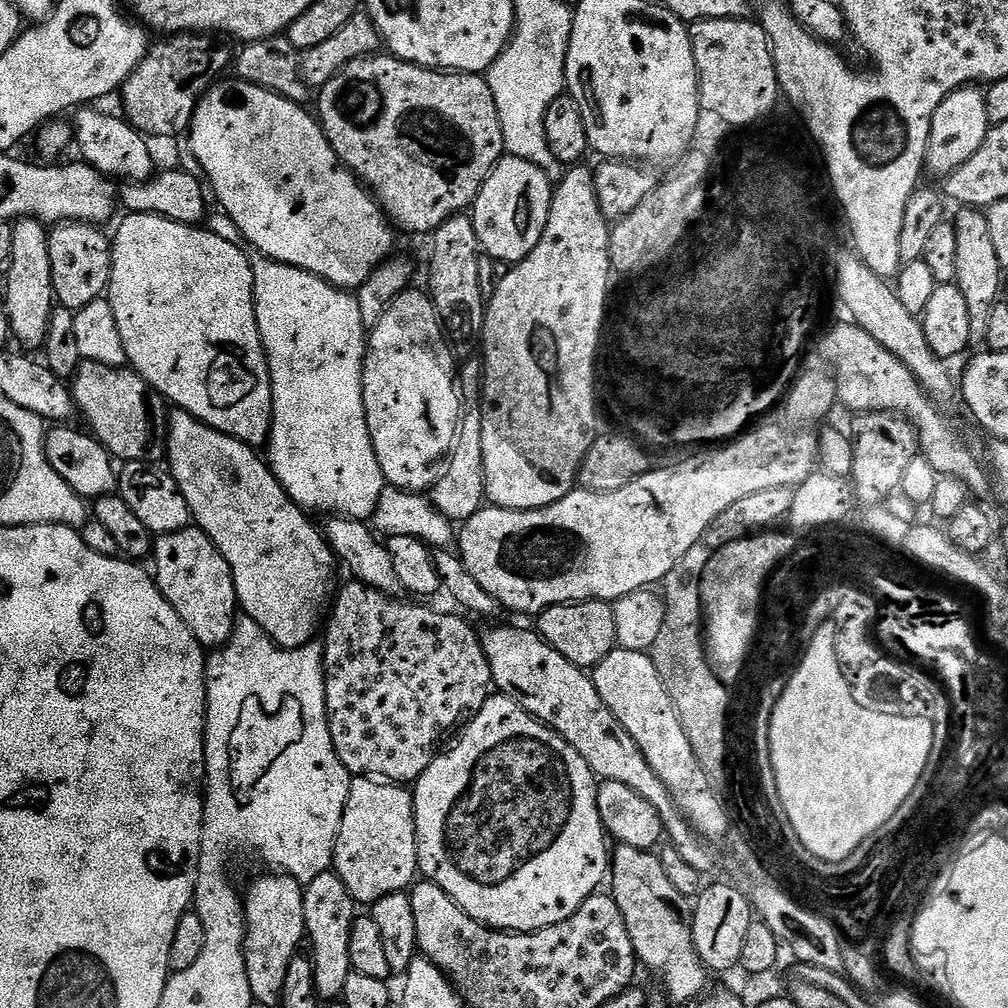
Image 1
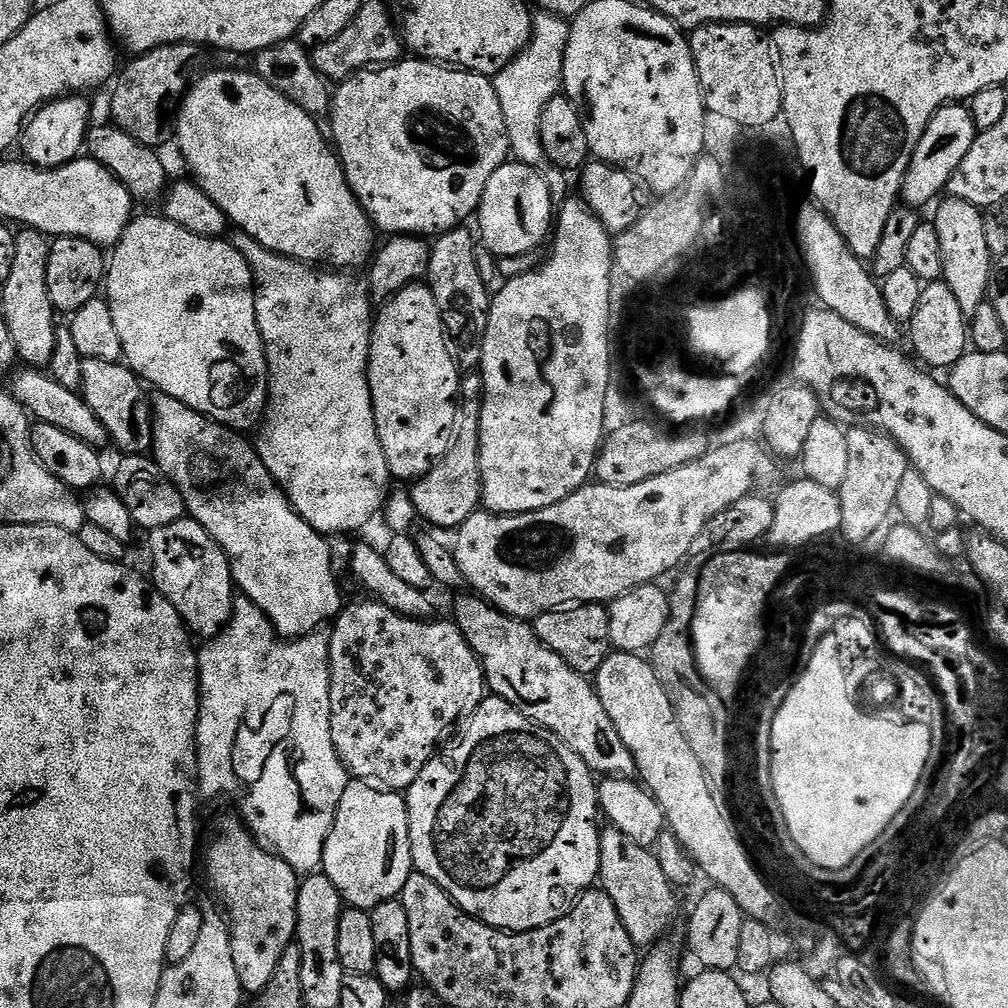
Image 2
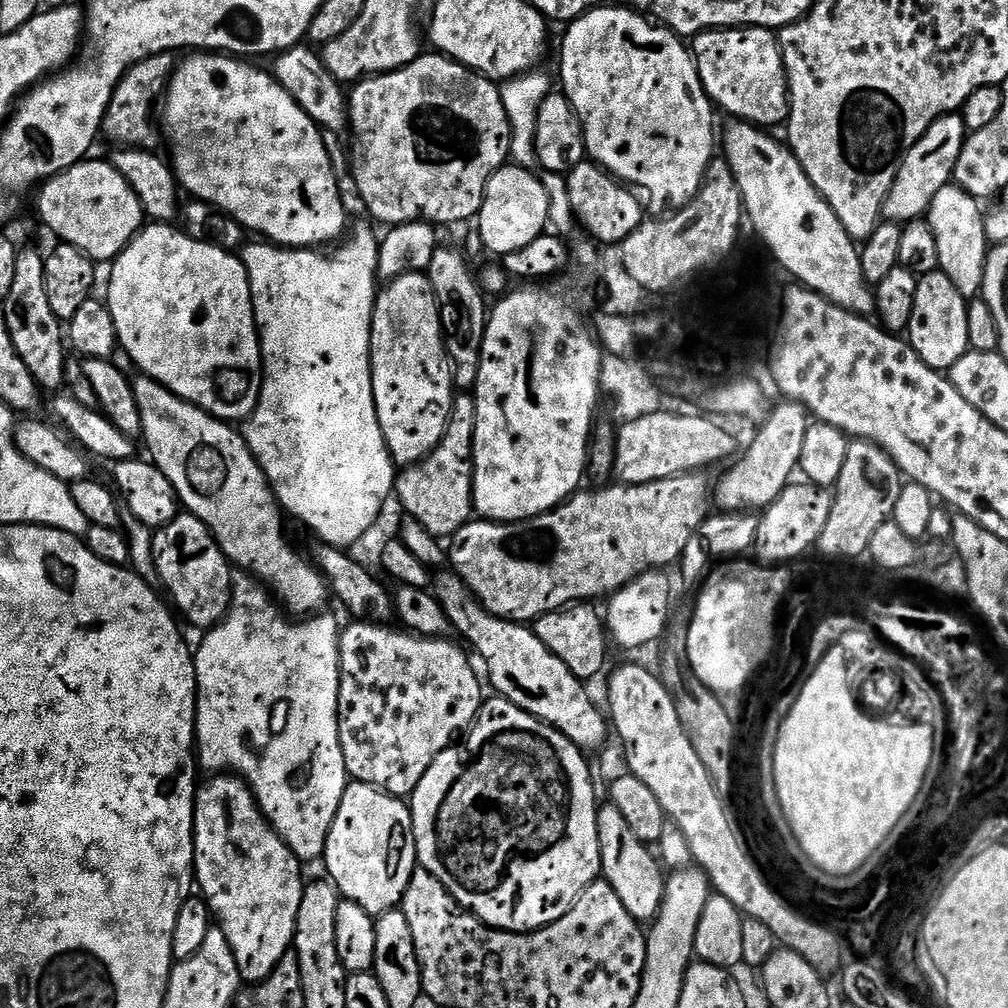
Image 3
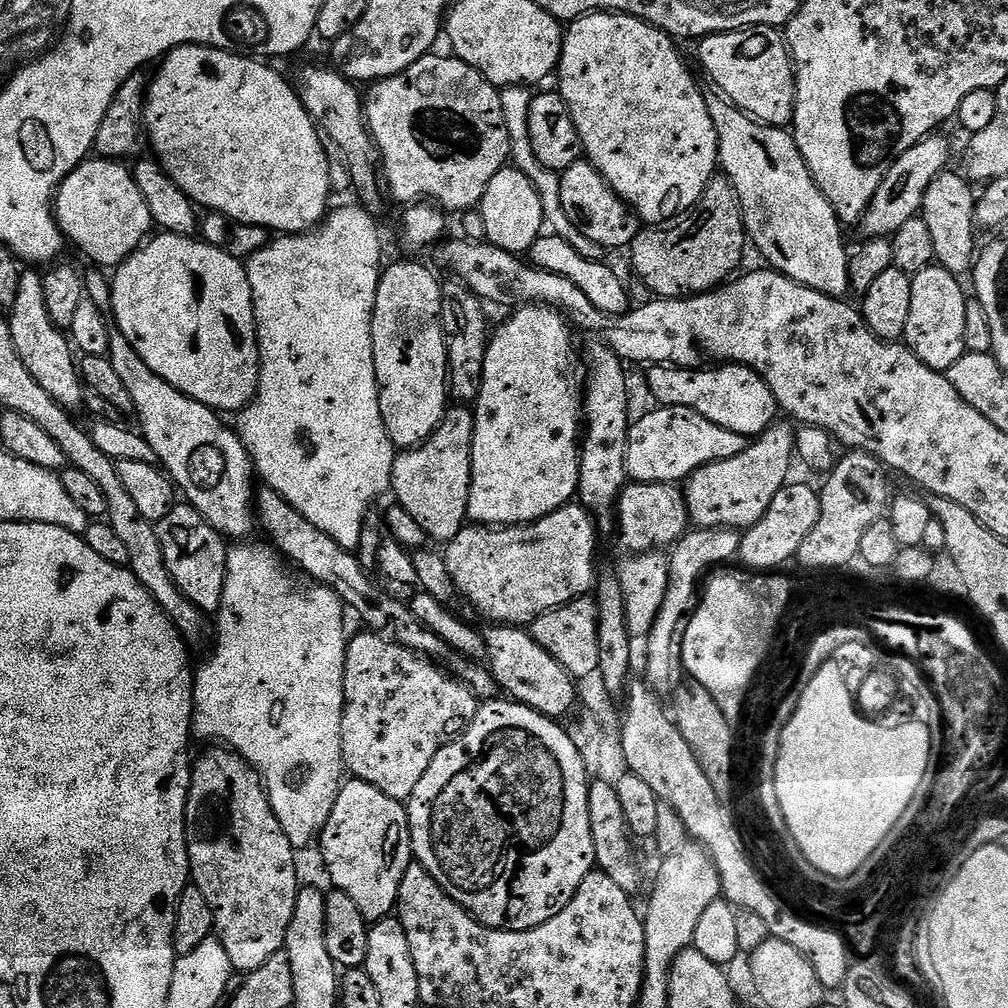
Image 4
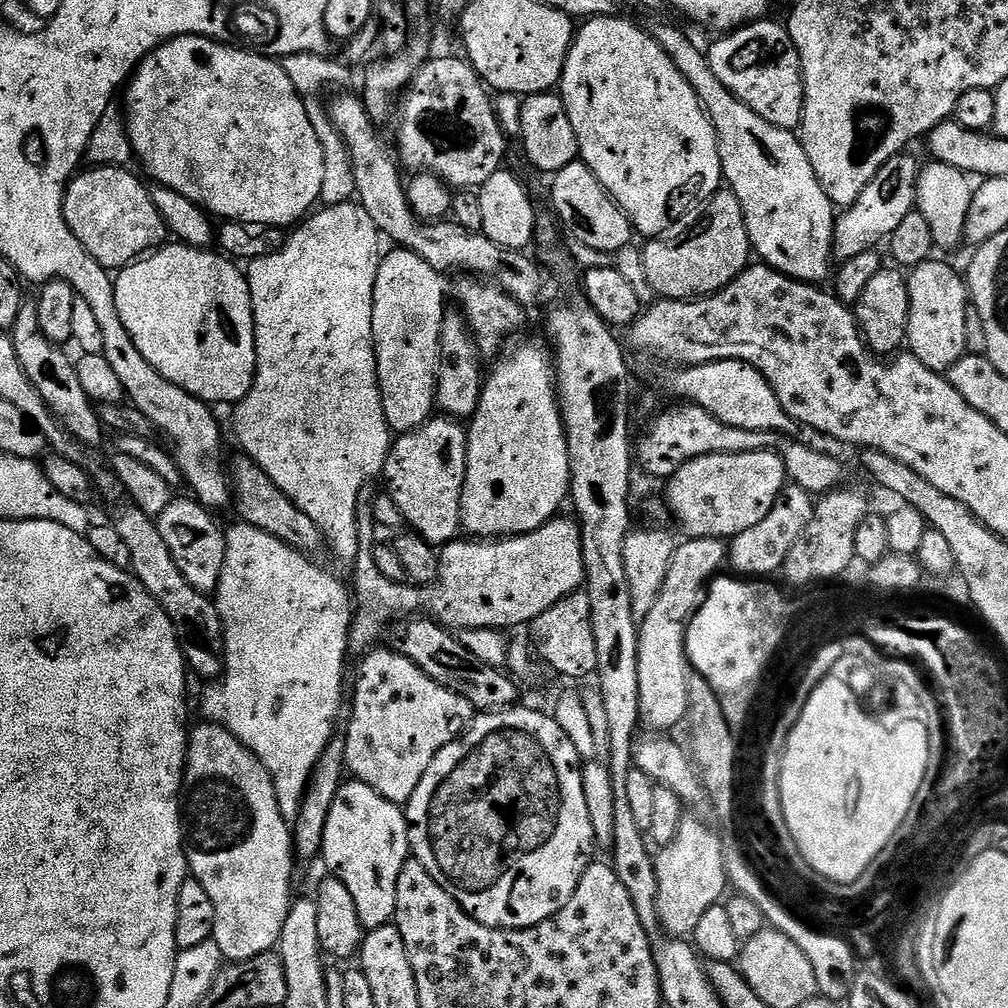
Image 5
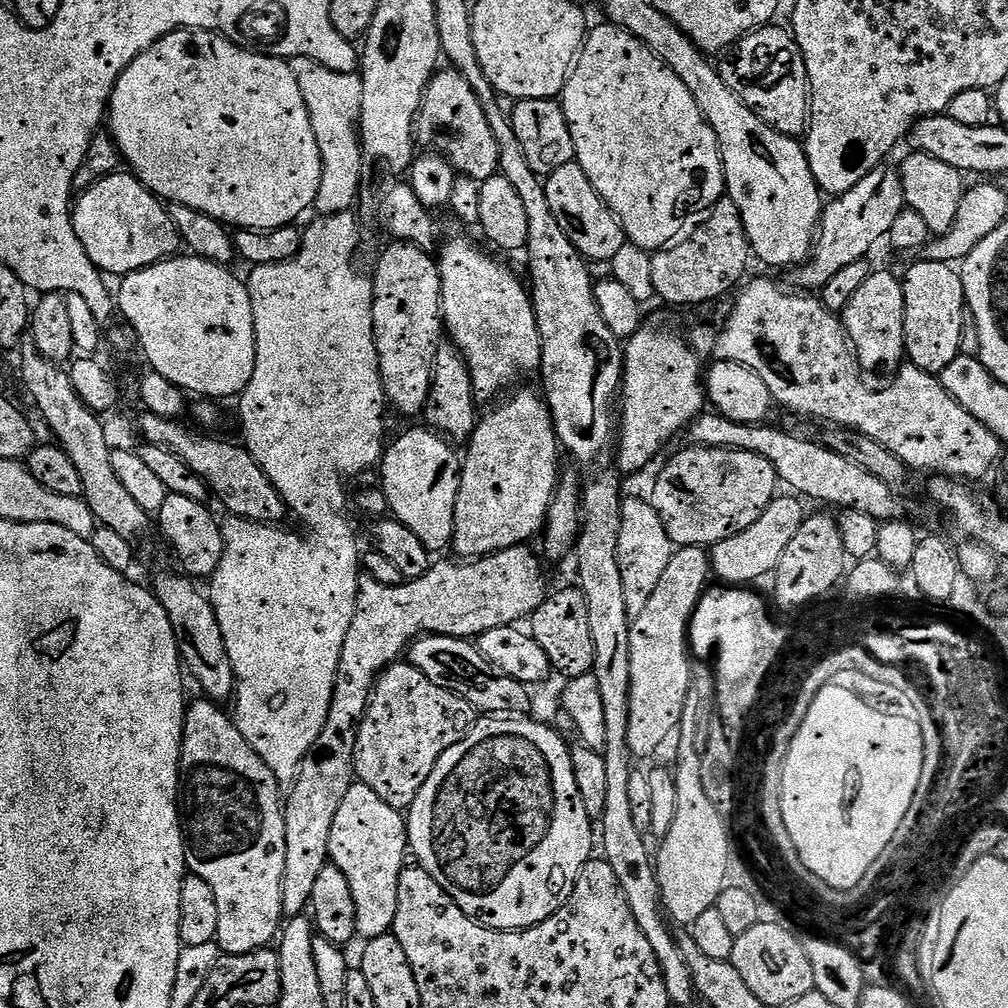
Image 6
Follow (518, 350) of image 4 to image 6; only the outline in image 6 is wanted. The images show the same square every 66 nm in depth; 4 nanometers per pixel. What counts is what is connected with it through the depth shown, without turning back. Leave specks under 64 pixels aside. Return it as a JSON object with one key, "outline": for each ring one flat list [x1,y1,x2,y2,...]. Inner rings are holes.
{"outline":[[539,391,515,392,511,393,513,396,509,400,501,399,501,404,493,412,479,417,474,434,467,441,468,453,462,456,458,502,454,506,454,534,450,545,451,551,457,552,457,557,479,558,527,545,532,542,528,540,535,536,537,539,545,527,548,508,552,505,552,496,562,475,562,449,543,395]]}

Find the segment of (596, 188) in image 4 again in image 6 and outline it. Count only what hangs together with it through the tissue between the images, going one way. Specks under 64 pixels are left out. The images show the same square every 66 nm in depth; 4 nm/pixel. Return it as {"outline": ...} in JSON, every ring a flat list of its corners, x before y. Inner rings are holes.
{"outline":[[575,162,566,166,558,166,558,170,551,172,544,180,546,198,550,201,550,210,554,210,554,218,558,218,566,238,580,251,585,261,604,260,611,262,614,254,622,250,626,237,620,220,602,202,598,190,590,186,590,178,586,178,586,170]]}

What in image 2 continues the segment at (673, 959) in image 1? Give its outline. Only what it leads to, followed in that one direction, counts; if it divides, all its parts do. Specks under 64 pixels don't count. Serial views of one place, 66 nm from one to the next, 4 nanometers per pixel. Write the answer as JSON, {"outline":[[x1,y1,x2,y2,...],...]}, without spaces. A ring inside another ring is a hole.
{"outline":[[611,826,605,827,600,834,600,874,598,884,602,891,614,902,626,926,626,934,636,945,655,945,668,932,668,927,676,920,677,889,662,874,658,866,655,851,630,842,622,830],[656,940,656,941,655,941]]}

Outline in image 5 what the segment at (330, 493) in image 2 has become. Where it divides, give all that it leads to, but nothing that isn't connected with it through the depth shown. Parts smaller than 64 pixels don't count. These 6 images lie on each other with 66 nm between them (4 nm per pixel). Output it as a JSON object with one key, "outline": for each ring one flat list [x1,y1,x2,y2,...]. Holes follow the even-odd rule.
{"outline":[[352,200,341,204,330,204,313,211,303,223,293,227,291,232,279,250,251,261,246,268,256,335,256,377,246,398,242,398,239,404,235,405,233,412,236,413,232,416,232,428,236,431,237,442,240,443,239,451,254,462,258,462,258,466,266,470,270,482,274,482,274,486,278,486,278,490,282,490,282,494,286,494,290,502,294,502,303,512,310,514,310,518,314,518,327,547,329,549,332,547,334,555,345,556,345,561,351,562,355,560,360,549,356,517,358,494,373,483,371,480,375,476,377,479,383,473,384,463,388,457,388,451,392,449,394,439,394,433,388,427,386,414,382,410,382,394,376,373,376,347,372,333,374,282,378,278,382,259,382,251,380,252,382,237,380,231,374,226,370,214,366,214,366,210,359,202]]}

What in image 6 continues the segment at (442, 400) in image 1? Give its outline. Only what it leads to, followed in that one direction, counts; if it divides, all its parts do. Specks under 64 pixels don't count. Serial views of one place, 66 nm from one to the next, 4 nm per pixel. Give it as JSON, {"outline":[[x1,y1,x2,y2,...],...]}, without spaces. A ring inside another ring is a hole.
{"outline":[[403,242,389,243,372,280,374,338,386,400,404,416,423,413,432,385,436,347,442,342,440,266,429,253]]}

